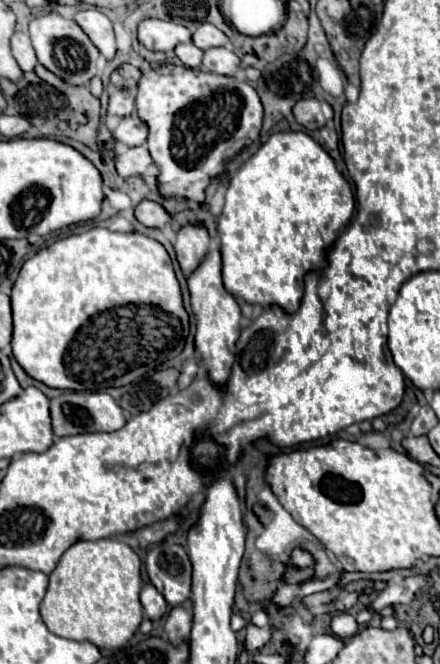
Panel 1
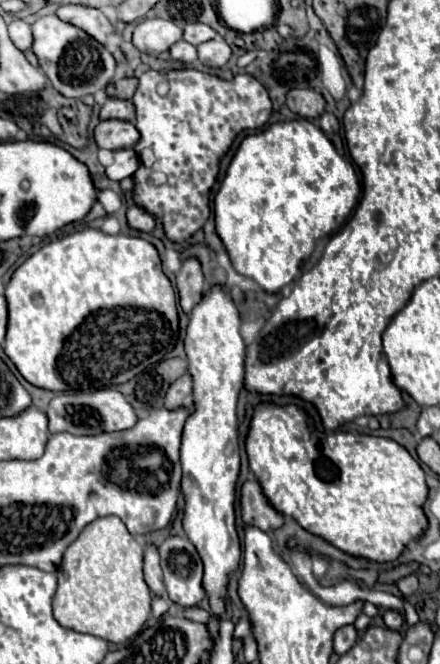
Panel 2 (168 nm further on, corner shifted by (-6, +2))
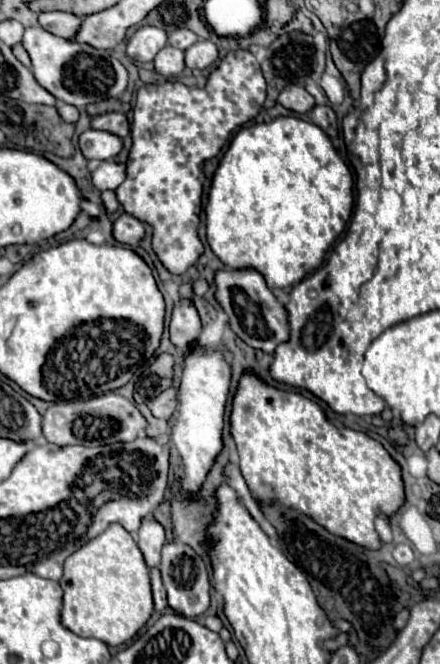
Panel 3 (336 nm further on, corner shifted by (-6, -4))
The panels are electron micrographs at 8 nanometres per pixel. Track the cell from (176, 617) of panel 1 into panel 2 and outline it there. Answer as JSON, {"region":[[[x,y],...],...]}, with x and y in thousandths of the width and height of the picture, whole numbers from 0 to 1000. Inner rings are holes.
{"region":[[[427,914],[427,917],[418,917],[418,929],[432,935],[445,935],[445,938],[468,938],[477,932],[477,923],[455,914]]]}

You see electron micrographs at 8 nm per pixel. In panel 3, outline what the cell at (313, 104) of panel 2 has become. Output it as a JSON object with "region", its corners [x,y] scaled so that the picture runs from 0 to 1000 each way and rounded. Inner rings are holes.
{"region":[[[650,128],[632,143],[632,155],[668,170],[700,170],[714,161],[714,146],[691,131]]]}

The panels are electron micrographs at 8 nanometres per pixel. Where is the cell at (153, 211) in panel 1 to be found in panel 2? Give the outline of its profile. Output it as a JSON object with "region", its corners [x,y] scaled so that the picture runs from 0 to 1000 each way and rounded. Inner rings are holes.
{"region":[[[300,309],[295,315],[291,315],[291,339],[300,342],[300,345],[314,345],[314,348],[332,348],[332,351],[341,351],[345,345],[350,345],[350,339],[355,339],[355,333],[350,333],[350,327],[332,318],[332,315],[323,315],[323,312],[314,312],[314,309]]]}

